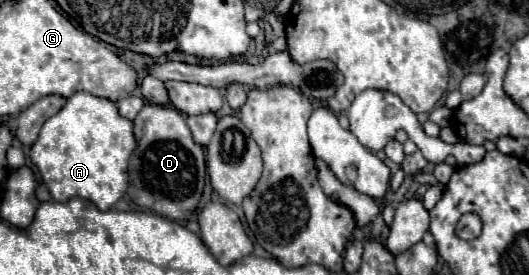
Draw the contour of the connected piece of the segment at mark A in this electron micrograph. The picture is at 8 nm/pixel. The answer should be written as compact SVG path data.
M76 92L56 116L44 122L30 150L30 158L38 166L42 182L56 202L78 196L106 210L112 208L128 188L128 158L134 148L134 122L120 116L116 102L102 100L88 92Z

